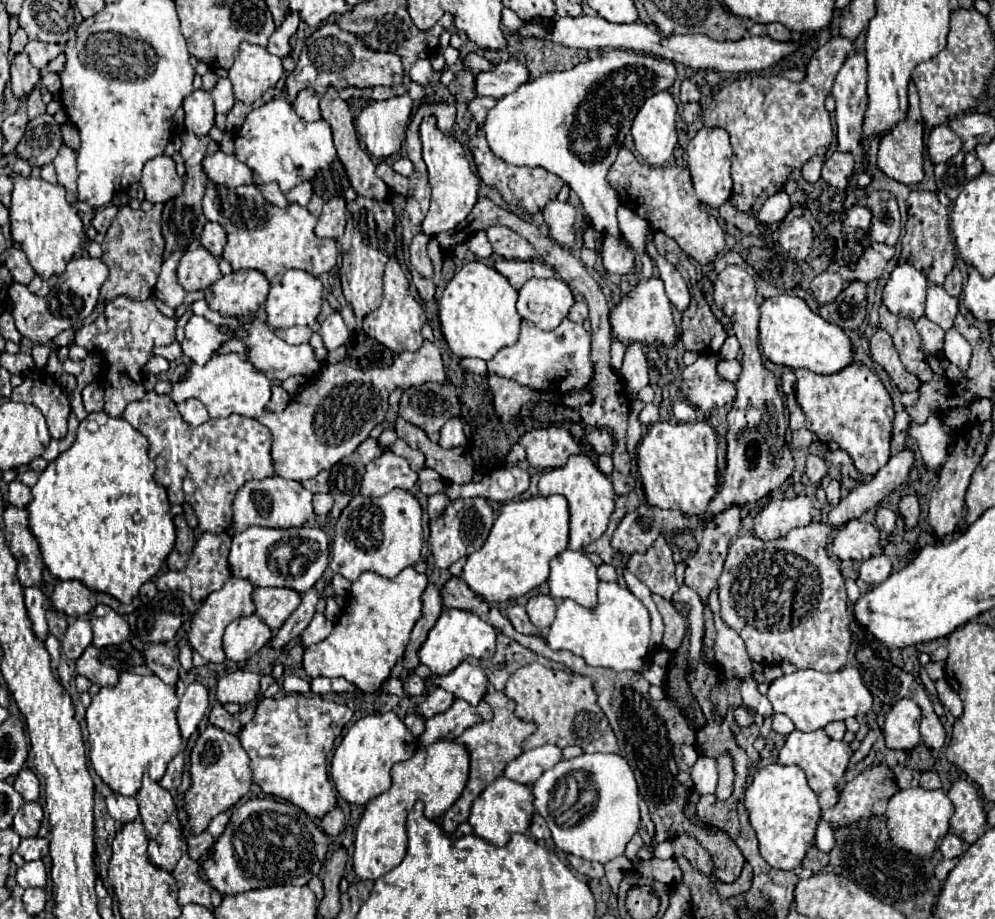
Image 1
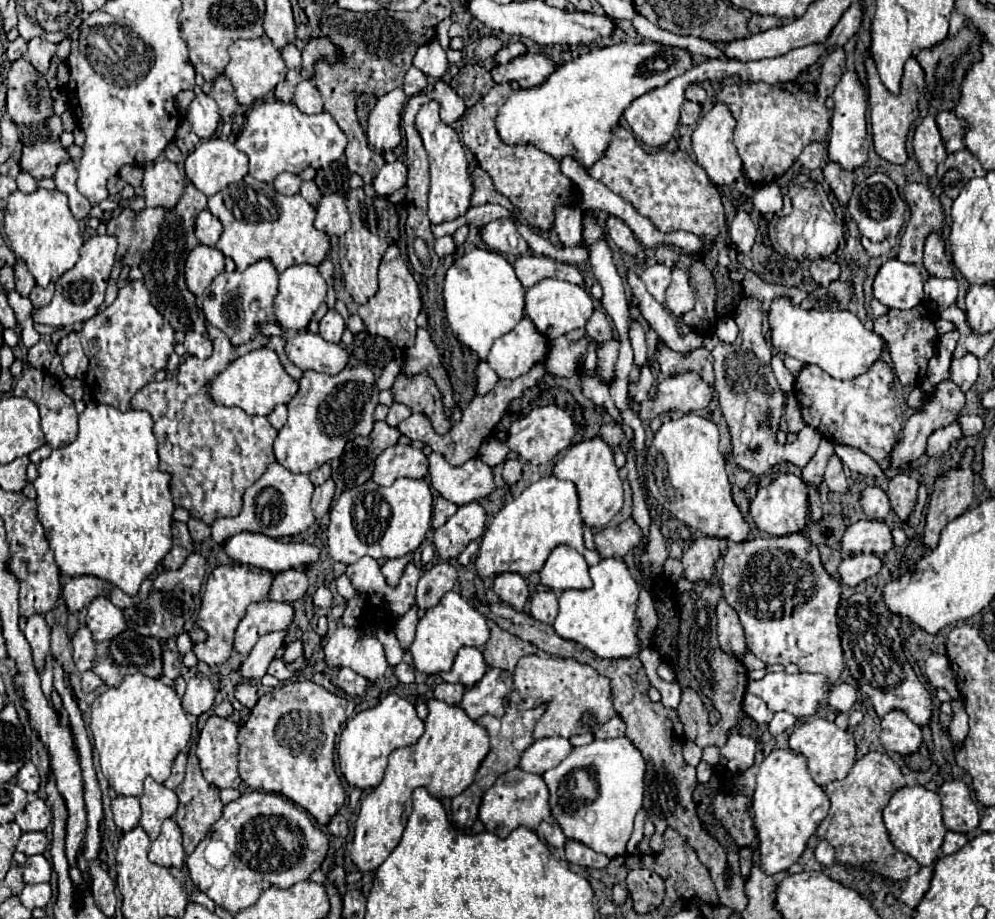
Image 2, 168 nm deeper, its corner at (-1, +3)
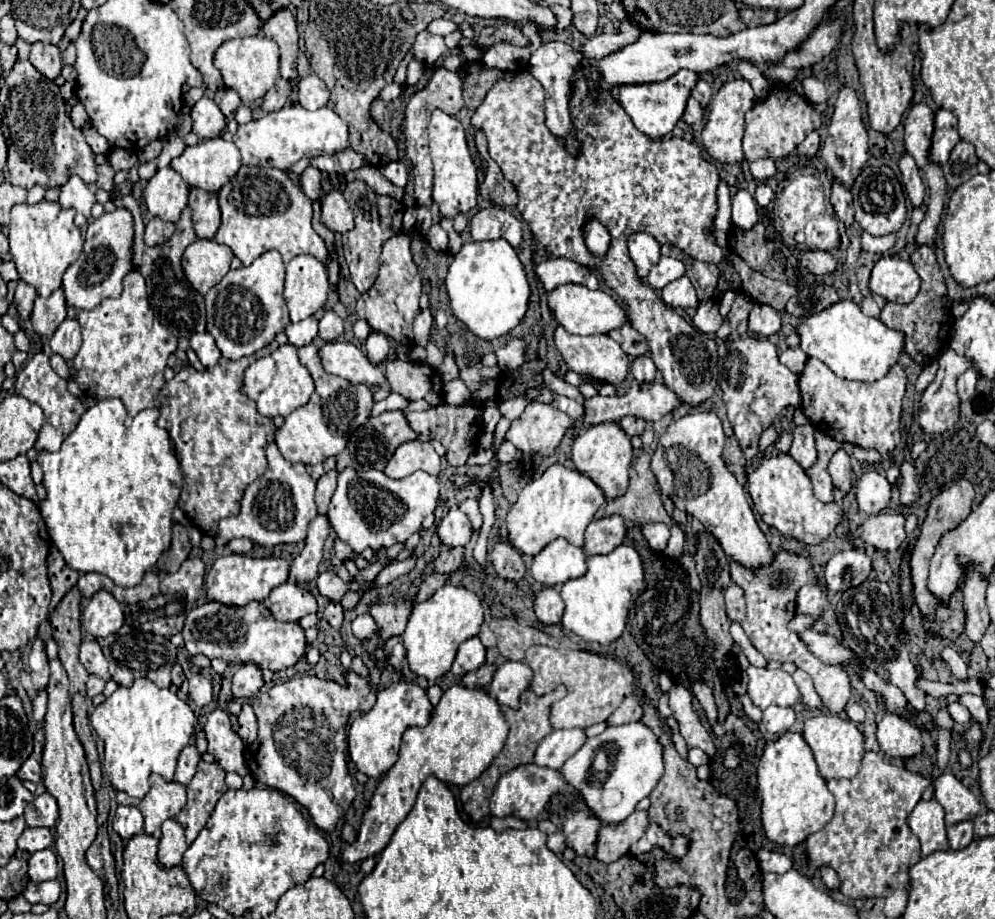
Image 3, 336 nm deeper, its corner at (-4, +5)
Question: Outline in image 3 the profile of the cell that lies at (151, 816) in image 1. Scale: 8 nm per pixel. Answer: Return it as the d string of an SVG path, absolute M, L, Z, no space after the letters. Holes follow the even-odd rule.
M153 774L151 776L151 790L147 792L147 796L139 804L139 810L141 810L143 818L145 818L145 832L151 834L151 836L155 836L155 838L159 838L161 824L167 818L175 818L181 812L181 808L185 806L185 802L187 802L187 790L185 790L183 784L179 784L179 782L167 782L159 774Z

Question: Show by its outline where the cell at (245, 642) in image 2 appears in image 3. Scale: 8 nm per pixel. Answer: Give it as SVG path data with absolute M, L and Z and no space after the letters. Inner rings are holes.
M285 582L277 586L265 600L265 606L281 622L299 620L311 612L317 612L315 596L305 586L299 586L295 582Z

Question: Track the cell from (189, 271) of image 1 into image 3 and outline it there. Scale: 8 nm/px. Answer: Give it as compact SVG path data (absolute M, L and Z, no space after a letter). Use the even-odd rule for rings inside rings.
M195 240L183 252L183 272L189 278L191 286L199 294L207 294L211 286L219 284L221 278L229 272L233 252L229 246L223 246L215 240Z

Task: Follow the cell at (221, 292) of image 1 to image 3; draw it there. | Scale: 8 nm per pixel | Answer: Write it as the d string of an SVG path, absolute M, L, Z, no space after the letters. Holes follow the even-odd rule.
M277 250L261 254L251 266L229 270L225 278L213 286L205 296L207 306L207 332L215 338L217 348L229 360L253 356L275 340L277 332L283 332L291 320L283 300L285 264Z

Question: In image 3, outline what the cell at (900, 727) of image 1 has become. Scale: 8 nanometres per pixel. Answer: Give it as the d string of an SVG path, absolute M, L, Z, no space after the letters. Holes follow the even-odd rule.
M887 712L877 724L879 748L893 758L911 758L921 752L921 730L905 718Z

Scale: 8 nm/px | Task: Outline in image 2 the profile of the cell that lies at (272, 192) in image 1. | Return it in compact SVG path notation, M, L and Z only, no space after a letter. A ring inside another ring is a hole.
M284 172L282 176L278 176L278 178L272 182L274 190L276 190L276 192L282 192L282 194L286 194L286 196L298 194L298 192L300 192L300 184L302 184L302 180L300 180L296 174L288 174L288 172Z

